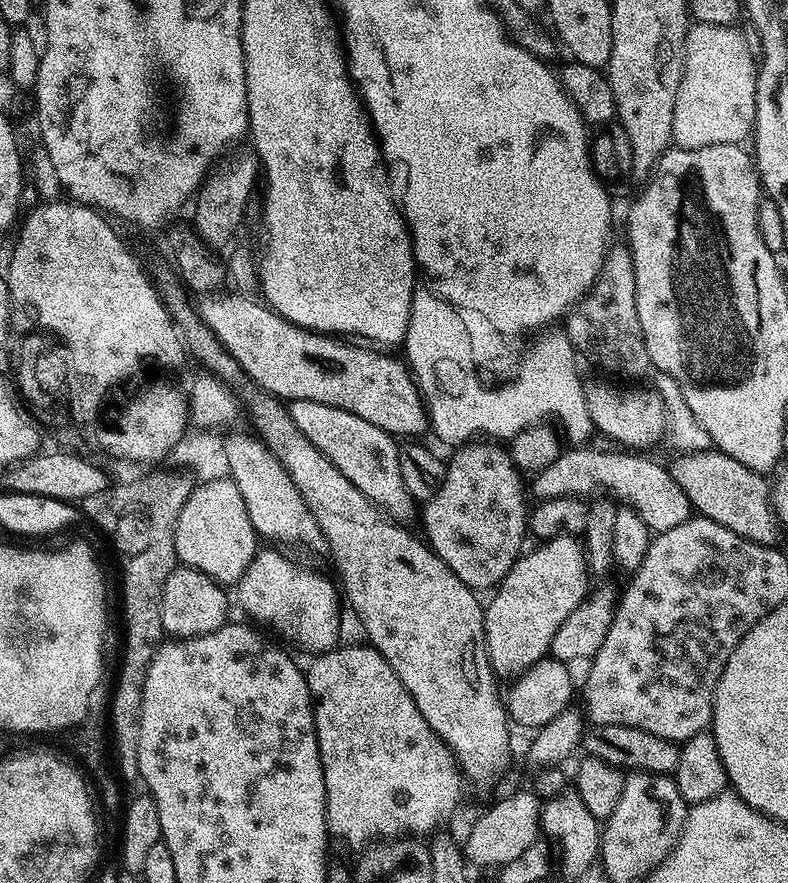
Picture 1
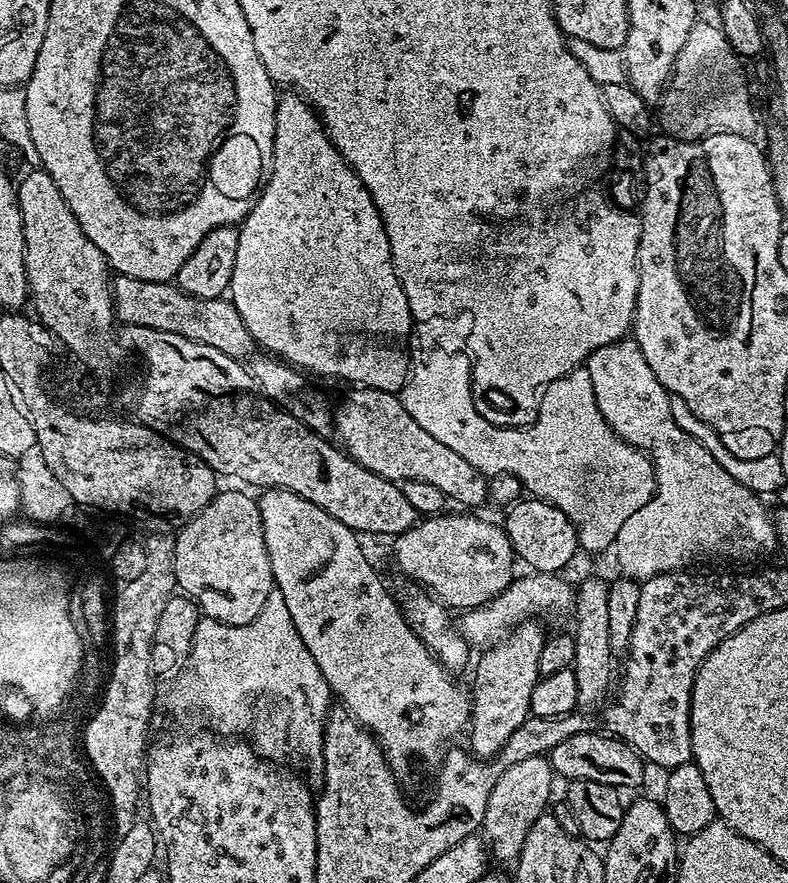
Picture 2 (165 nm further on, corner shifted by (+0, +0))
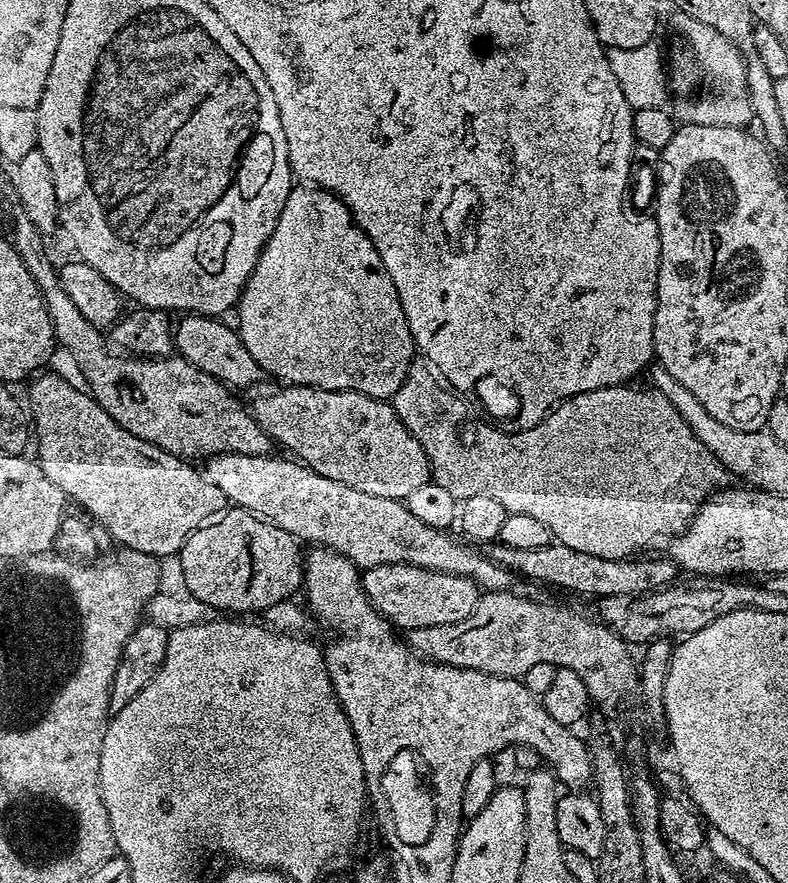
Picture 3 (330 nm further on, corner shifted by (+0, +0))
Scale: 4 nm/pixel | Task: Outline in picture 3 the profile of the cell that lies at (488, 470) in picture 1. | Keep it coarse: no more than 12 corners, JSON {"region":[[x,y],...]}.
{"region":[[409,564],[363,569],[397,629],[462,622],[482,590]]}

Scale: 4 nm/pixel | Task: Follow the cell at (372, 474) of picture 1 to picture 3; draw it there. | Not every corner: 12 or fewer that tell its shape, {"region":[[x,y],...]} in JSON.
{"region":[[186,314],[174,328],[185,360],[233,390],[265,372],[223,319]]}

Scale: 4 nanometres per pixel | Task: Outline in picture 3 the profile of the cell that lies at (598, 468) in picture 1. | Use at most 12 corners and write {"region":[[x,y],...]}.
{"region":[[276,386],[250,411],[330,482],[407,501],[432,480],[388,400]]}

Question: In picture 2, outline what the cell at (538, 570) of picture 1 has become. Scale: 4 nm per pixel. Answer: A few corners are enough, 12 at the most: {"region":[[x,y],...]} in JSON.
{"region":[[546,631],[483,649],[467,747],[499,757],[532,711]]}

